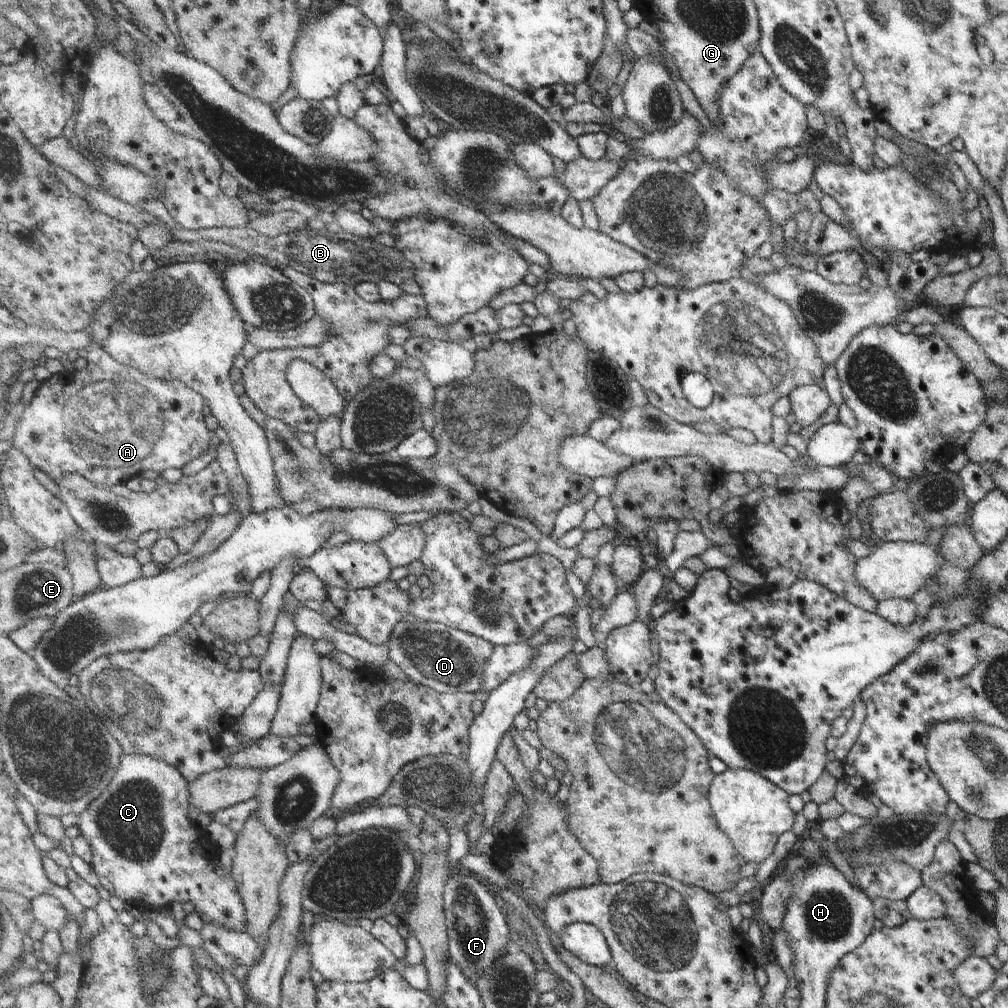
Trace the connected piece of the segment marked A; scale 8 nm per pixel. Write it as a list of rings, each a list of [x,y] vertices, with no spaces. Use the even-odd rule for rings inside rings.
[[[98,345],[86,350],[86,369],[64,371],[40,382],[33,398],[17,421],[13,447],[19,448],[31,463],[55,483],[63,476],[81,474],[95,486],[103,488],[125,484],[147,470],[163,472],[168,468],[182,469],[191,460],[207,453],[211,433],[204,422],[206,401],[179,380],[146,376],[139,369],[117,363]]]

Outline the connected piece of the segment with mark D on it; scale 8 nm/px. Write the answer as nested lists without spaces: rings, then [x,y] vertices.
[[[400,621],[394,629],[393,639],[383,644],[389,651],[401,649],[405,656],[399,656],[399,666],[409,674],[411,680],[427,684],[439,693],[476,693],[482,690],[486,664],[494,655],[494,645],[479,636],[432,621]]]

